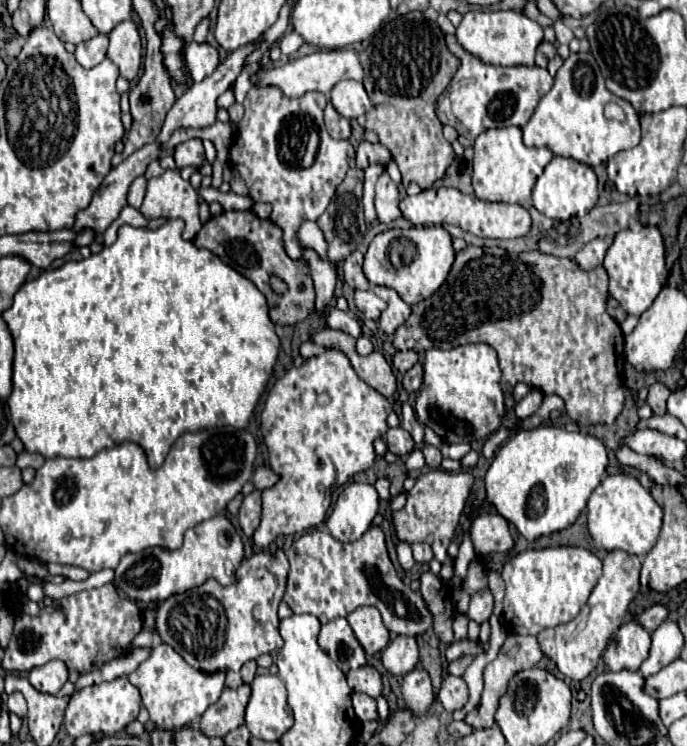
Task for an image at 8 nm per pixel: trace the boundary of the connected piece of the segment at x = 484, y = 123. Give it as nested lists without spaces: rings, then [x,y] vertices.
[[[446,35],[448,49],[462,61],[458,73],[450,81],[448,89],[438,99],[438,119],[444,125],[452,125],[460,135],[474,141],[482,131],[492,127],[524,127],[538,101],[552,89],[554,77],[548,73],[548,69],[542,67],[526,67],[526,65],[514,65],[514,67],[502,67],[502,65],[488,65],[480,61],[478,57],[470,55],[460,47],[454,35]]]

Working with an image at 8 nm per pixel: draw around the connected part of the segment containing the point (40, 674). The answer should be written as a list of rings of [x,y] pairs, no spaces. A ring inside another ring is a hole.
[[[52,661],[52,663],[46,663],[42,667],[34,667],[30,671],[28,679],[30,679],[34,689],[38,689],[42,693],[56,695],[58,689],[68,681],[68,669],[60,661]]]

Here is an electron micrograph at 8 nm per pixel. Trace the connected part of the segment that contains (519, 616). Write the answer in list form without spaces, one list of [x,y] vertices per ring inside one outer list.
[[[548,547],[518,553],[502,569],[502,579],[506,583],[506,631],[518,635],[536,635],[546,627],[572,621],[588,601],[600,575],[602,561],[582,547]]]

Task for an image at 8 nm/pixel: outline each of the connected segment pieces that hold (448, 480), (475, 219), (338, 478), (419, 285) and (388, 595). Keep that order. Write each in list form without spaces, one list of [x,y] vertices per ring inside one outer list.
[[[430,469],[428,473],[420,475],[408,493],[408,501],[404,509],[394,513],[394,527],[396,535],[408,543],[424,541],[432,547],[434,557],[442,565],[450,565],[452,557],[448,555],[448,545],[456,535],[462,511],[466,501],[472,493],[474,475],[468,471],[444,471],[444,469]]]
[[[454,187],[424,189],[418,195],[407,195],[400,201],[400,211],[414,225],[450,223],[472,235],[488,237],[488,239],[516,239],[528,235],[530,231],[530,215],[522,205],[480,201],[474,195],[464,195]]]
[[[326,347],[324,353],[306,359],[302,367],[292,367],[278,379],[270,389],[262,411],[262,435],[268,447],[270,467],[280,475],[280,481],[262,491],[262,521],[254,533],[254,543],[258,547],[268,547],[278,535],[294,535],[320,525],[332,503],[332,491],[344,485],[352,475],[368,471],[374,465],[376,453],[372,443],[376,437],[386,435],[386,417],[390,411],[390,399],[360,381],[348,363],[348,357],[334,347]]]
[[[444,227],[390,229],[372,239],[364,255],[364,273],[372,285],[392,287],[402,301],[416,305],[420,299],[428,299],[442,287],[452,269],[454,257],[452,235]]]
[[[380,527],[368,529],[362,539],[356,543],[340,543],[336,541],[328,531],[324,529],[312,529],[304,533],[300,539],[292,543],[288,549],[290,559],[290,573],[288,573],[288,587],[284,593],[284,601],[292,607],[294,613],[312,613],[320,619],[320,623],[328,623],[336,617],[346,617],[356,607],[362,605],[374,605],[380,609],[384,625],[392,635],[410,635],[410,637],[422,637],[432,627],[432,613],[426,607],[420,593],[412,591],[402,583],[402,579],[396,575],[396,569],[388,557],[384,533]]]

